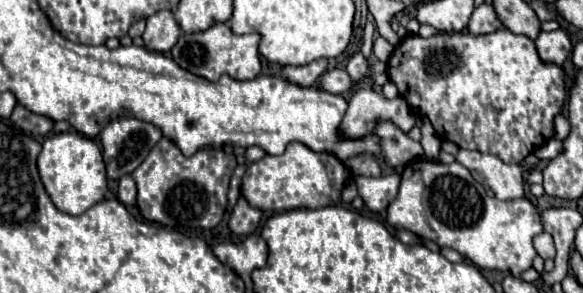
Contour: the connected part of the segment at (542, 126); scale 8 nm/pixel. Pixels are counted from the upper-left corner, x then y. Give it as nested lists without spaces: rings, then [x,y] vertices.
[[[500,29],[496,33],[488,33],[488,35],[472,35],[472,33],[442,33],[442,35],[434,35],[434,37],[420,37],[420,35],[406,35],[402,39],[402,43],[394,49],[392,57],[388,59],[388,77],[390,81],[398,87],[398,95],[410,105],[412,113],[428,117],[436,135],[442,137],[442,141],[452,141],[462,149],[476,149],[480,153],[490,153],[500,157],[504,163],[520,163],[524,157],[528,157],[534,149],[538,149],[544,141],[548,141],[554,133],[554,115],[562,111],[564,107],[564,99],[566,99],[566,85],[564,85],[564,73],[558,65],[548,65],[542,63],[534,41],[530,37],[524,35],[516,35],[510,29]]]

